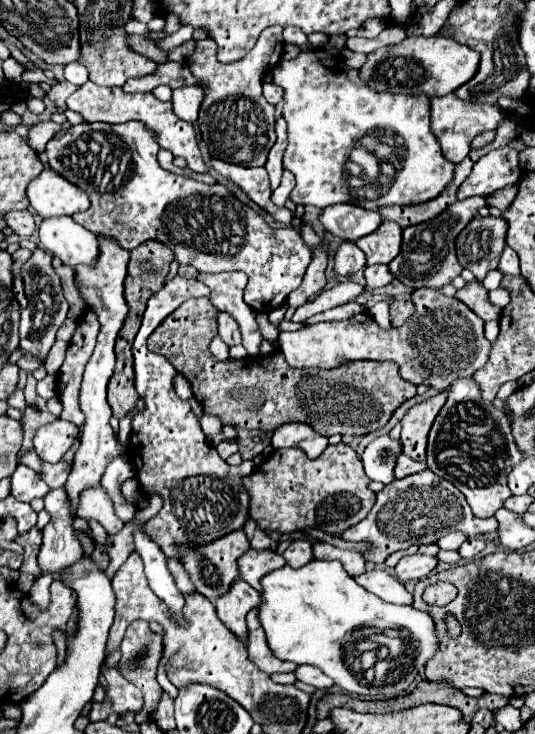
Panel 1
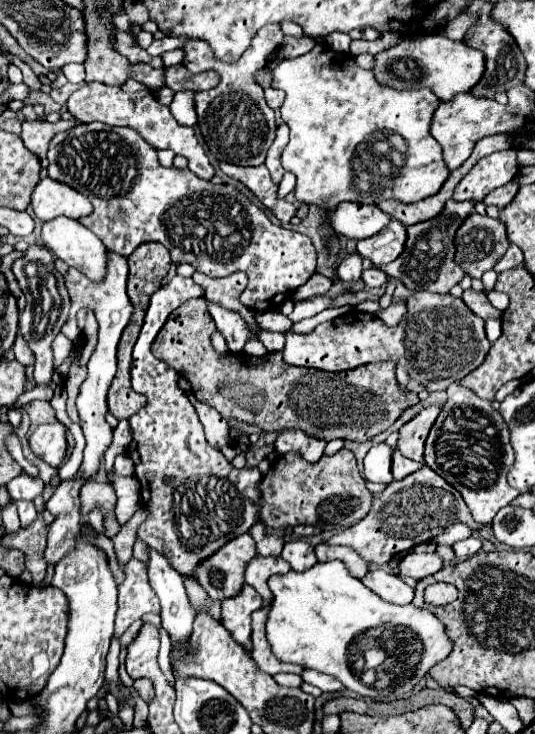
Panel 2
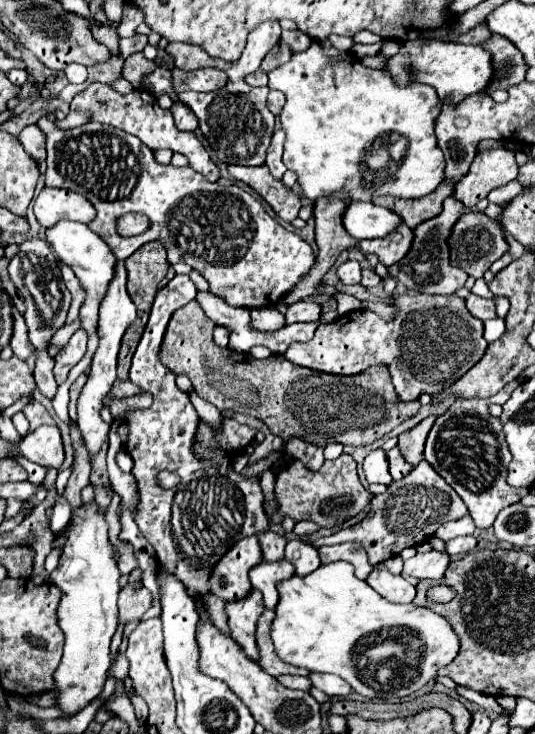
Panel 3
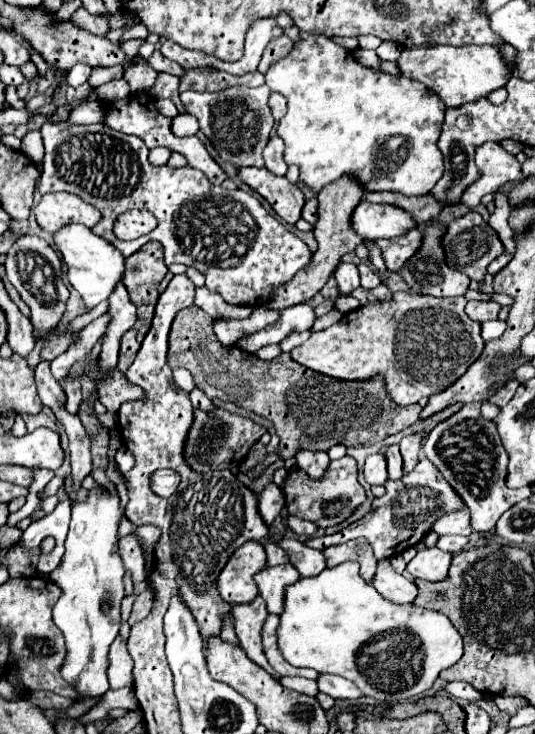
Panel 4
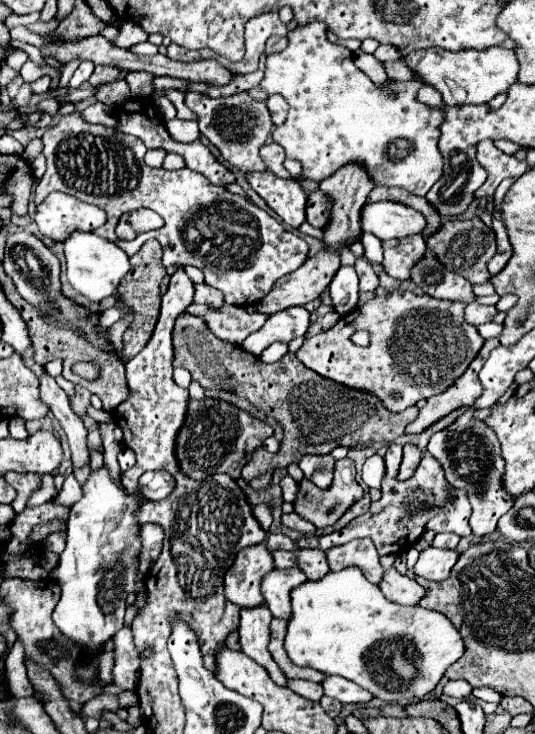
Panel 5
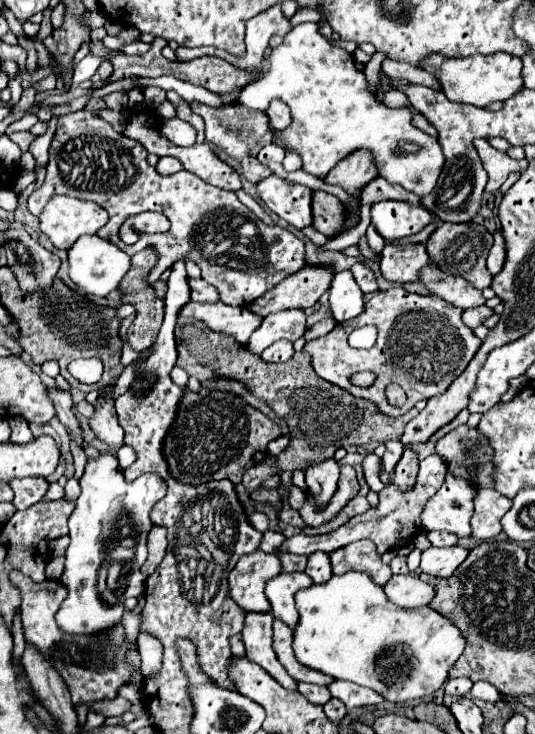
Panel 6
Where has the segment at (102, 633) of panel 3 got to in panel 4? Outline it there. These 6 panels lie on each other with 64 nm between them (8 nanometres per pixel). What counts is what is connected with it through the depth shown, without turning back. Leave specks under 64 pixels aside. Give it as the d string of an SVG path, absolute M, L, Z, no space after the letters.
M90 490L86 502L72 504L72 522L66 538L66 552L60 566L50 572L50 580L62 590L54 606L54 622L66 638L66 658L60 668L62 678L78 692L76 702L108 692L108 648L118 636L120 602L126 596L122 576L124 566L118 554L120 498Z

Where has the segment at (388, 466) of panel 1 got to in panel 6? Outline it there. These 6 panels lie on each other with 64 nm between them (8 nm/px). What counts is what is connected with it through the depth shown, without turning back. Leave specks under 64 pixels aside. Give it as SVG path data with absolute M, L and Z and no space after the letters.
M368 454L362 462L362 470L364 470L364 476L366 476L366 484L370 486L370 490L374 492L380 492L382 490L382 480L378 478L380 476L380 470L382 470L382 460L376 456L376 454Z

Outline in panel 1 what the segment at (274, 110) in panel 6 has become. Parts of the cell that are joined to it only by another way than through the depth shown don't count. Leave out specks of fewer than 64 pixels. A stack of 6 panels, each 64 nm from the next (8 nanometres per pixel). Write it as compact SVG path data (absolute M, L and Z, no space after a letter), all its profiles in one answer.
M264 82L264 98L276 106L282 100L282 88L274 82Z

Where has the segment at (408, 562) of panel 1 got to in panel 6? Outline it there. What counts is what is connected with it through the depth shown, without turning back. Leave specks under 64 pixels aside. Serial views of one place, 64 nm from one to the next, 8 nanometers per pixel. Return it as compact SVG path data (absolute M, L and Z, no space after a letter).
M430 546L428 550L422 552L420 572L436 578L448 578L464 562L466 556L468 556L468 550L462 546L452 546L452 548Z

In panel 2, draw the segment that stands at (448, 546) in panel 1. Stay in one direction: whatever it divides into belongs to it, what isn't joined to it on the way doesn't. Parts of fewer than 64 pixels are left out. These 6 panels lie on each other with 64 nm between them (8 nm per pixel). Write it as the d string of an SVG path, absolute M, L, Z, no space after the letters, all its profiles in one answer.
M452 524L448 526L440 536L436 536L436 544L444 544L444 546L454 546L460 540L470 538L472 532L466 524Z

